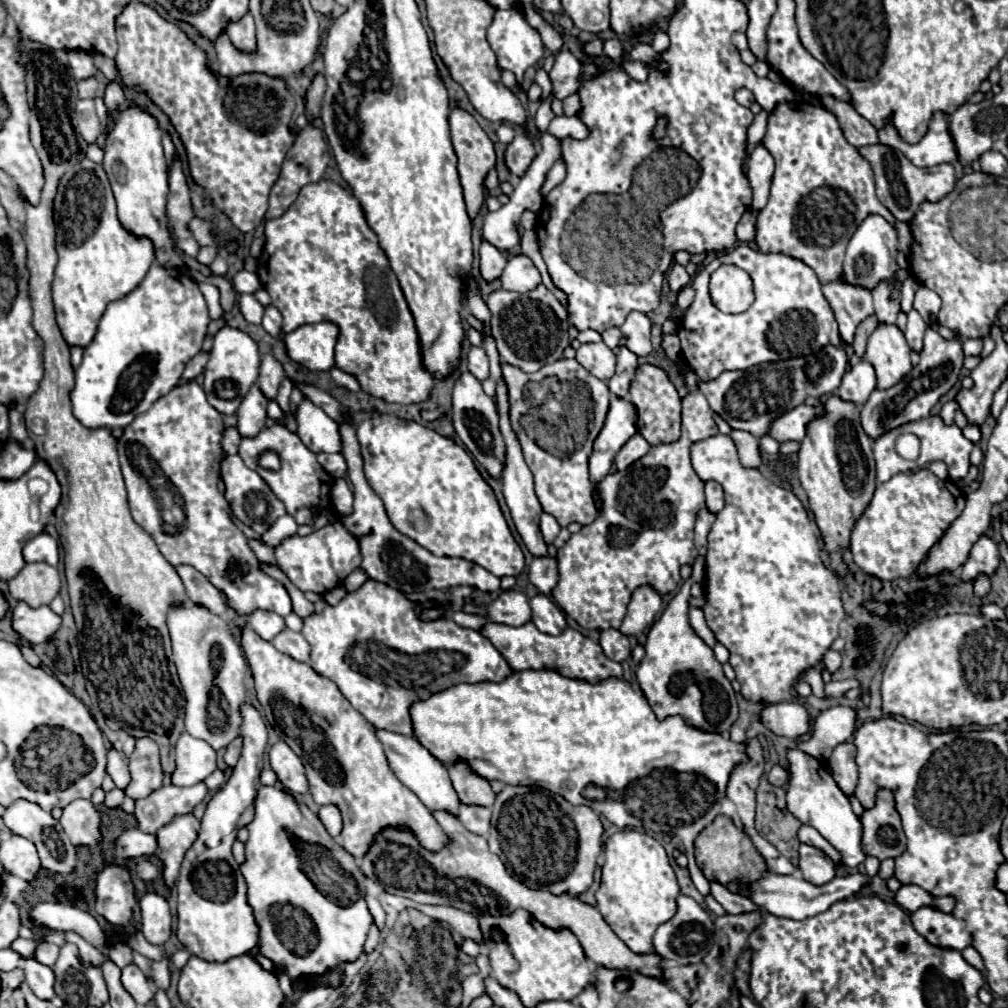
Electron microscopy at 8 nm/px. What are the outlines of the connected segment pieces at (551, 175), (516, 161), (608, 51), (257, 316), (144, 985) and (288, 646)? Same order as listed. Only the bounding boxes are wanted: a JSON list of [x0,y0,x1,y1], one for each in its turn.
[[547,160,565,186],[505,134,537,176],[603,38,623,60],[239,294,263,324],[121,964,155,1004],[271,628,309,662]]

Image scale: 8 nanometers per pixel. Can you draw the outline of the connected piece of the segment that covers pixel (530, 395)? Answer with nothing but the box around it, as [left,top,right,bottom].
[503,360,611,526]

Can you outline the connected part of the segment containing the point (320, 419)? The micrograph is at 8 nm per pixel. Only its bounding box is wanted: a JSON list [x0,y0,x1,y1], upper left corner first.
[295,400,341,452]

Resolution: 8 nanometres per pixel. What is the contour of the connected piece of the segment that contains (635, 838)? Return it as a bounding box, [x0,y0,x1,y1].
[595,830,679,954]

